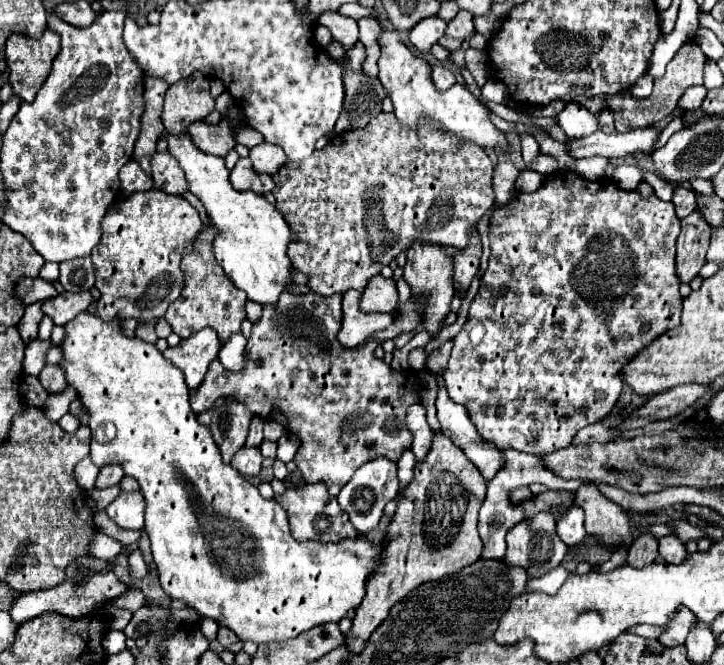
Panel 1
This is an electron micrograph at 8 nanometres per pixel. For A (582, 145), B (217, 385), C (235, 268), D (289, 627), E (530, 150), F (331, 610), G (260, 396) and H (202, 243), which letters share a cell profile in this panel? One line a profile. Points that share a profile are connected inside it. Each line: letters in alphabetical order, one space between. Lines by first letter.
A
B G
C
D F
E
H

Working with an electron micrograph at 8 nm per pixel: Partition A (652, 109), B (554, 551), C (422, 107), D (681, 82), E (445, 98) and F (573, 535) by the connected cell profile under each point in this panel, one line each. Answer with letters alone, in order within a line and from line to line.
A D
B
C E
F

